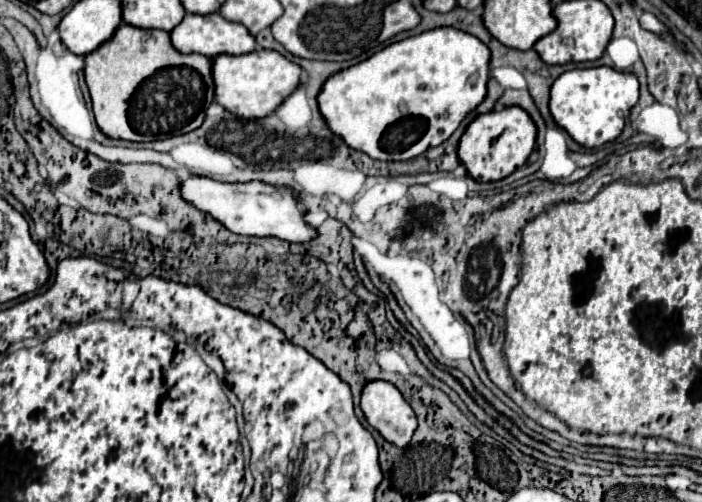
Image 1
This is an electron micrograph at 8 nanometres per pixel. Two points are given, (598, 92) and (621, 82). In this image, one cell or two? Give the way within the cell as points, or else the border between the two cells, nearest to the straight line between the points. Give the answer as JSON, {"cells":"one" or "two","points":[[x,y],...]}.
{"cells":"one","points":[[610,87]]}

